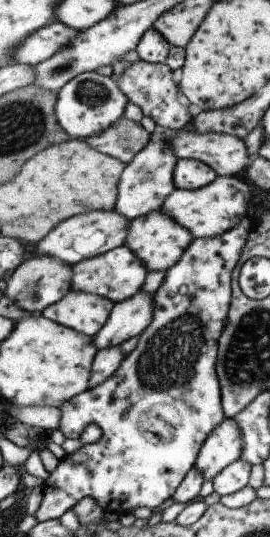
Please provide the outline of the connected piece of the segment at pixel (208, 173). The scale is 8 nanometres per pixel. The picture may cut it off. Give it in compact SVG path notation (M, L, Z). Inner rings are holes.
M193 158L179 159L174 171L176 187L184 190L200 190L218 177L218 173L208 163Z

